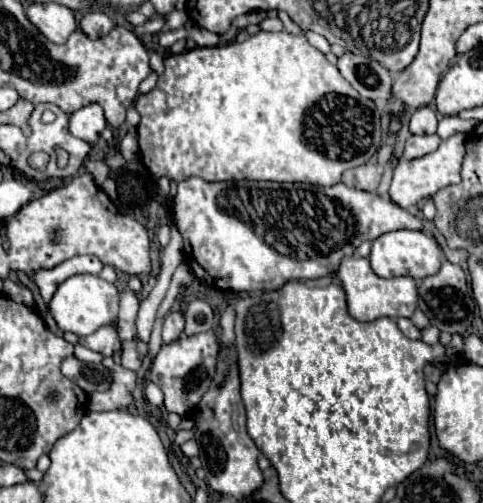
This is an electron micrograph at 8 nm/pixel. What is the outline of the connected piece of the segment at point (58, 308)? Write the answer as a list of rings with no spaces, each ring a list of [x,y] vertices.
[[[74,275],[68,277],[54,293],[54,297],[48,303],[48,309],[54,317],[54,321],[58,323],[60,331],[72,331],[78,337],[90,335],[96,329],[100,329],[102,325],[108,323],[116,323],[116,315],[118,315],[118,289],[100,279],[98,275]]]

